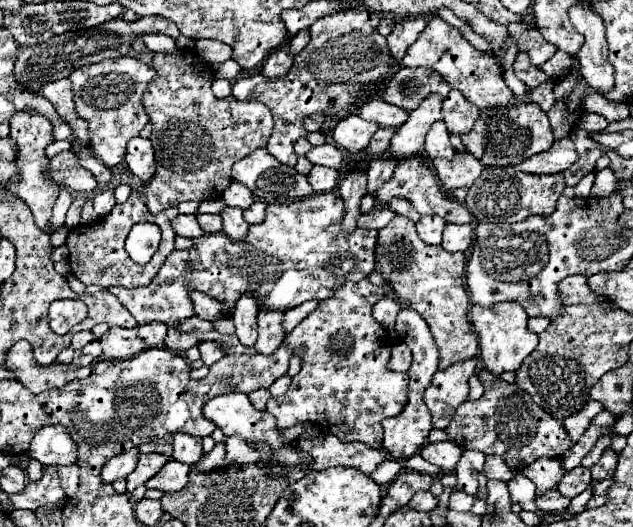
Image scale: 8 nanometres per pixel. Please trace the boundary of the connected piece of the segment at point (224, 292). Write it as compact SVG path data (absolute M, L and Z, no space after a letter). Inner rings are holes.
M312 194L302 200L292 202L274 202L266 208L266 220L262 224L250 226L248 240L232 242L222 232L206 234L194 240L192 250L174 250L166 262L162 264L158 276L148 286L142 288L108 288L116 298L128 308L128 312L136 318L138 324L148 322L164 322L166 326L174 326L178 320L184 320L194 314L192 302L188 300L188 288L196 288L200 292L208 292L216 300L224 300L228 304L228 312L232 312L234 302L242 292L254 292L258 296L258 304L264 304L270 310L288 310L300 306L306 300L326 300L332 298L338 288L346 282L360 282L374 268L374 248L376 248L376 230L356 228L352 236L340 236L340 216L344 212L344 204L334 194ZM188 264L196 264L194 270L188 270Z

